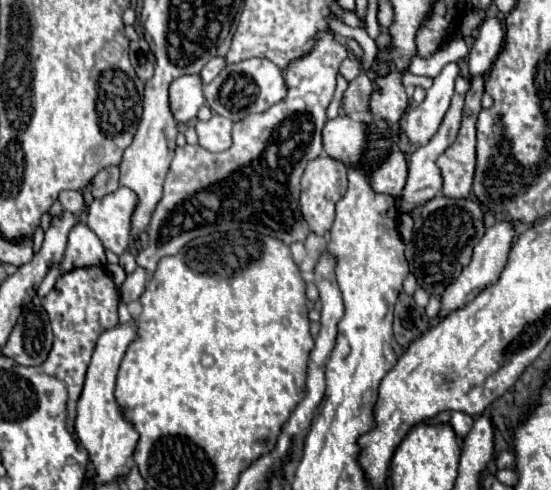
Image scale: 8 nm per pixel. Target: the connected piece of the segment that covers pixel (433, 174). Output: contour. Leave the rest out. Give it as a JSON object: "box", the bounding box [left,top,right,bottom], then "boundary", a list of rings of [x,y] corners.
{"box":[396,91,468,213],"boundary":[[[456,91],[454,97],[452,97],[452,105],[438,129],[438,133],[432,137],[432,141],[428,141],[428,145],[416,149],[410,157],[410,163],[408,163],[408,181],[406,181],[406,187],[402,191],[402,195],[396,199],[396,207],[404,213],[412,211],[414,207],[420,207],[422,203],[426,203],[428,199],[436,197],[440,191],[442,191],[442,171],[440,167],[436,165],[436,159],[456,141],[458,137],[458,129],[460,129],[460,119],[462,119],[462,107],[464,107],[464,95],[468,91]]]}

